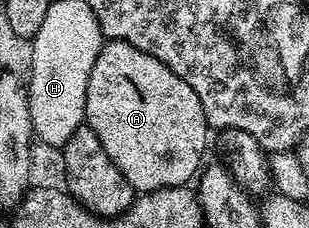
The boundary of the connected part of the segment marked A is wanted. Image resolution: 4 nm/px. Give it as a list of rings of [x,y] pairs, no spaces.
[[[105,41],[98,52],[86,87],[84,121],[94,136],[98,136],[98,144],[106,148],[106,156],[114,160],[114,168],[118,168],[118,172],[122,172],[122,176],[126,176],[132,185],[133,191],[140,194],[175,186],[187,187],[199,175],[205,161],[203,158],[208,150],[210,127],[206,112],[202,112],[202,100],[194,88],[190,88],[186,80],[174,76],[162,60],[154,60],[154,56],[125,42]]]

